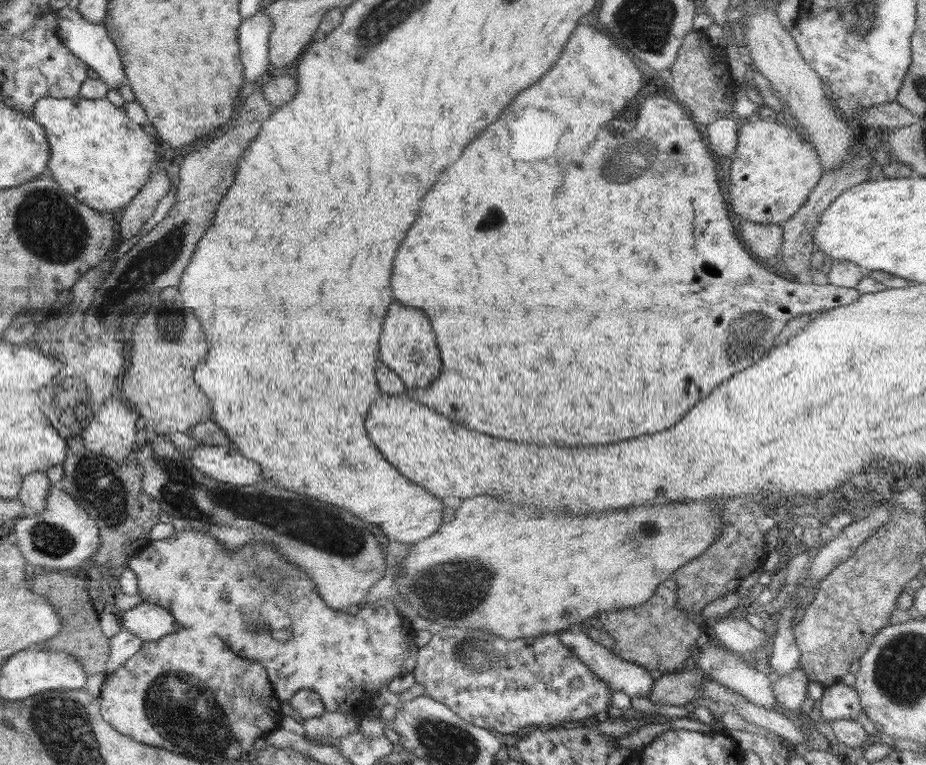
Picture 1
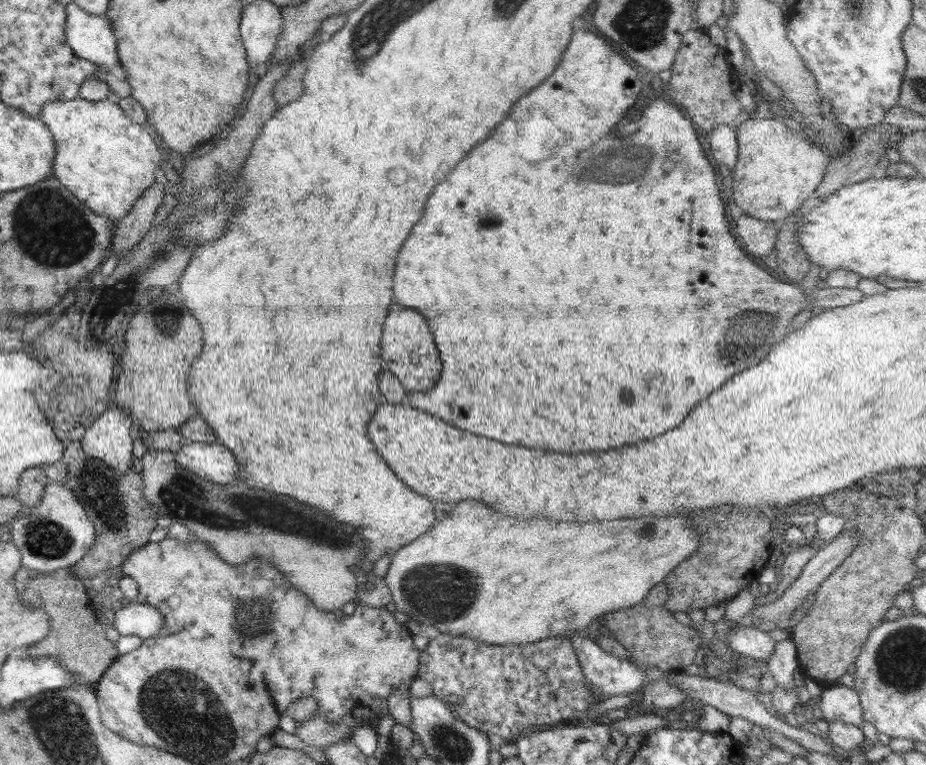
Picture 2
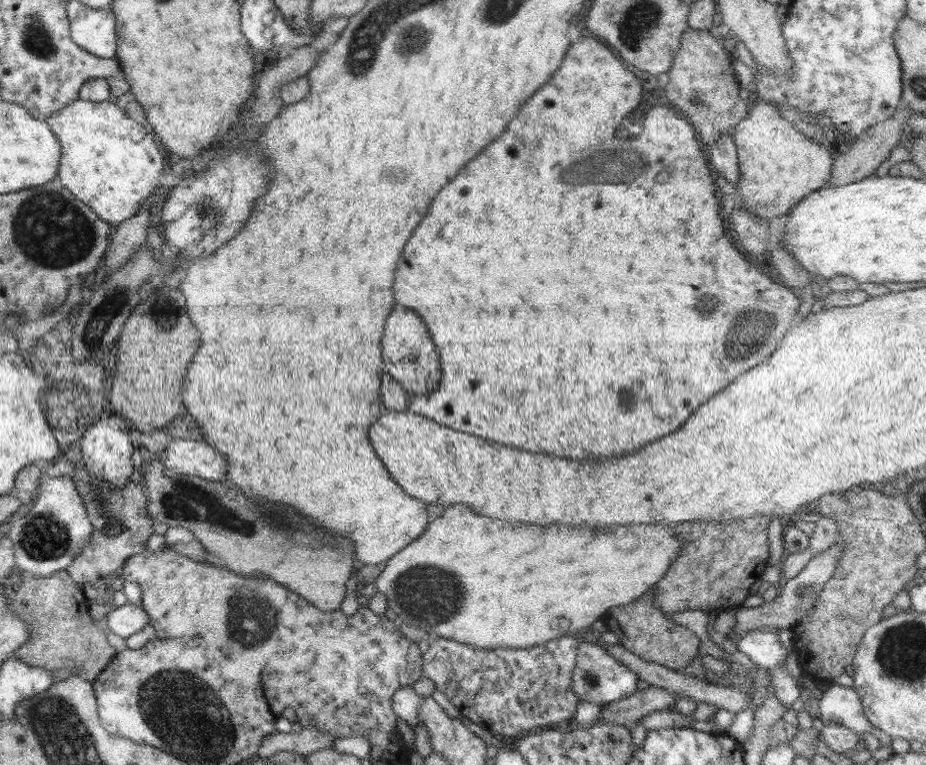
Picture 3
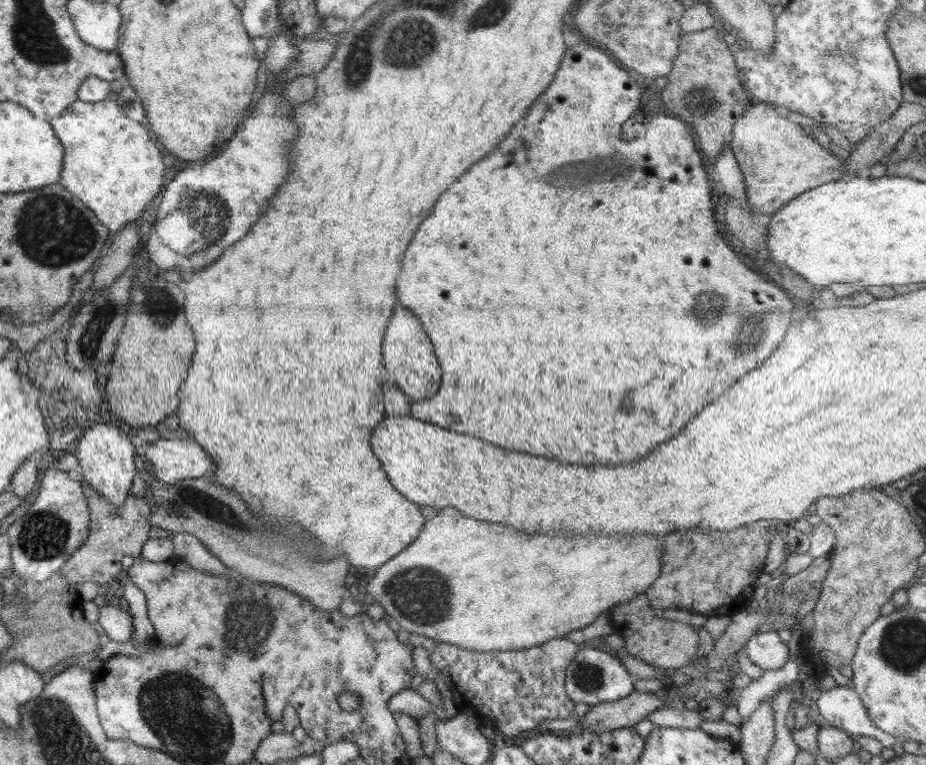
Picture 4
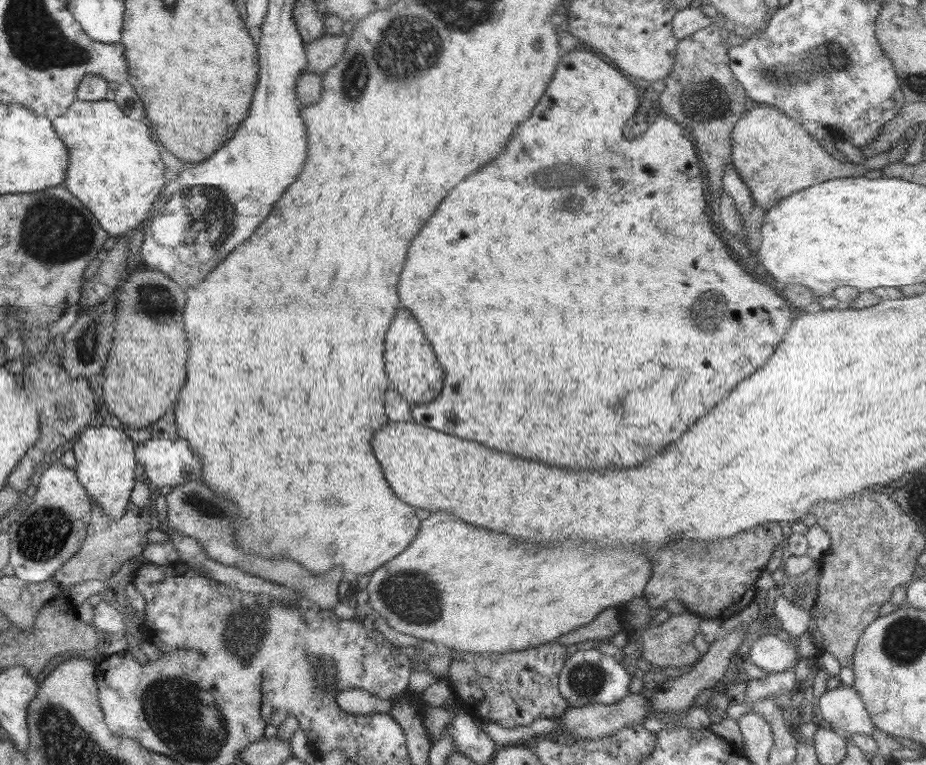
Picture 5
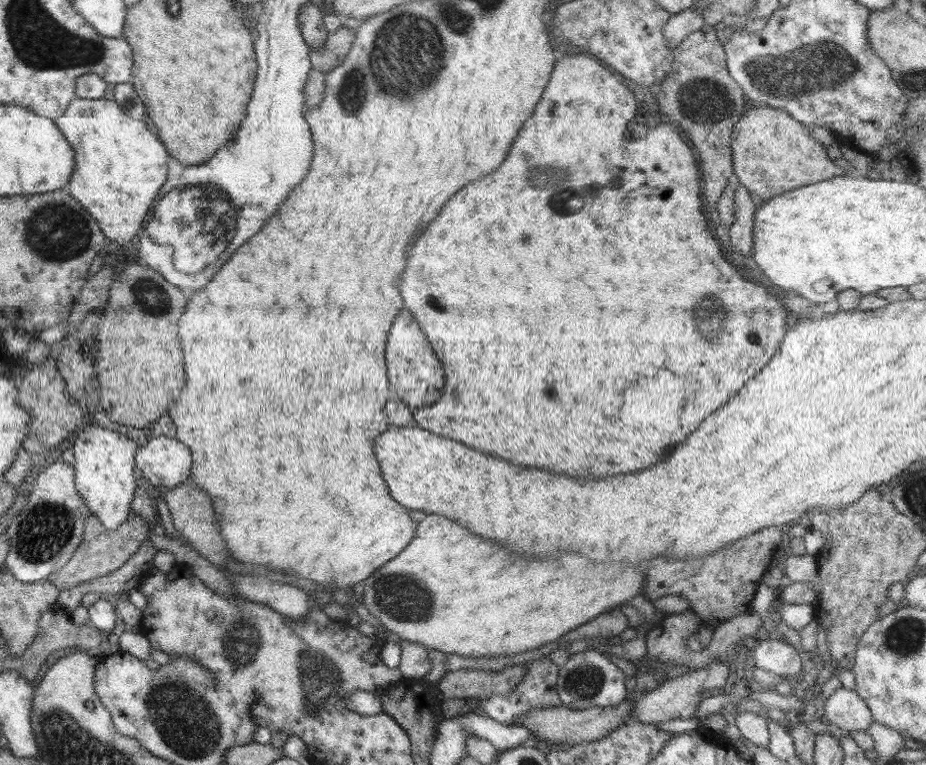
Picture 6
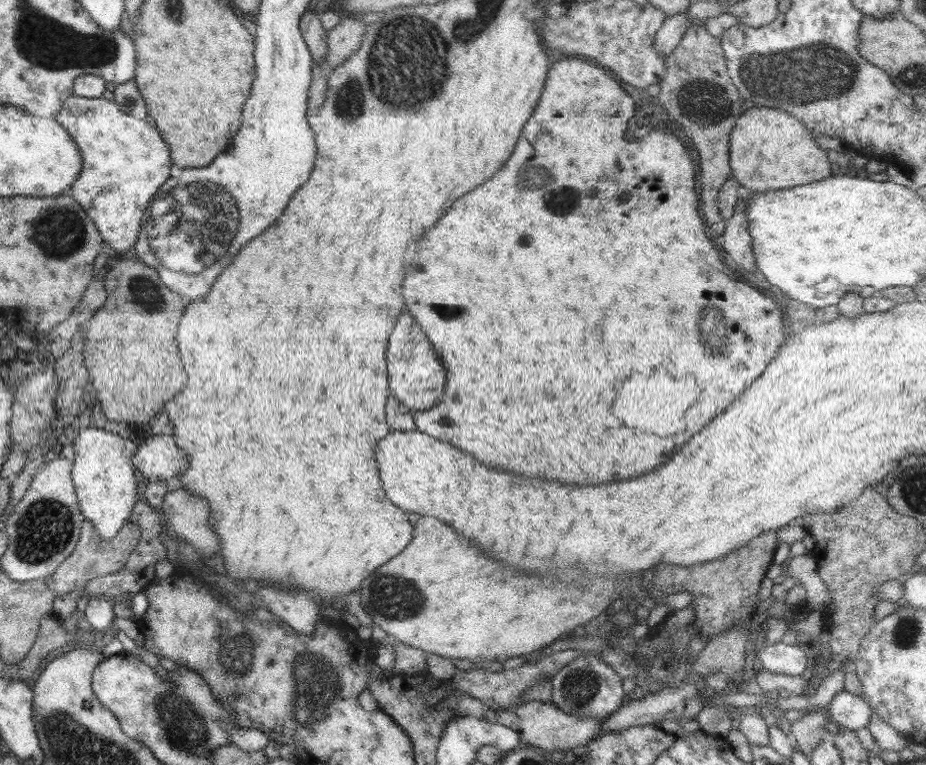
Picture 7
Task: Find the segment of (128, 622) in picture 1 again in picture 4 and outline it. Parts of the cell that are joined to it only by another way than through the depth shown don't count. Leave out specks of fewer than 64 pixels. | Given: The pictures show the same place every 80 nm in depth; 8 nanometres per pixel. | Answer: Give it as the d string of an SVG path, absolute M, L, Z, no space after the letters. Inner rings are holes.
M109 603L99 608L98 624L110 639L118 643L126 643L130 640L135 620L129 609L126 611Z

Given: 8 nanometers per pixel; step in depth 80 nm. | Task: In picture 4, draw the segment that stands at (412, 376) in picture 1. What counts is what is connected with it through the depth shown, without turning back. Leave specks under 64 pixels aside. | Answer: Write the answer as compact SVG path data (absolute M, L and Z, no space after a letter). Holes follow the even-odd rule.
M404 306L394 308L394 314L389 322L382 344L383 366L387 380L396 382L396 386L411 402L431 398L440 389L442 370L422 323L410 309L406 310Z

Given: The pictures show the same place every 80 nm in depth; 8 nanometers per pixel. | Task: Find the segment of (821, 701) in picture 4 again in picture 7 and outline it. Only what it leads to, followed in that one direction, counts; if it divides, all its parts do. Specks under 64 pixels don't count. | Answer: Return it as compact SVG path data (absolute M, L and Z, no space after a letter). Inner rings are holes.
M845 689L833 697L826 709L830 712L833 725L838 724L842 726L842 729L851 731L867 727L872 714L869 704L863 697Z

